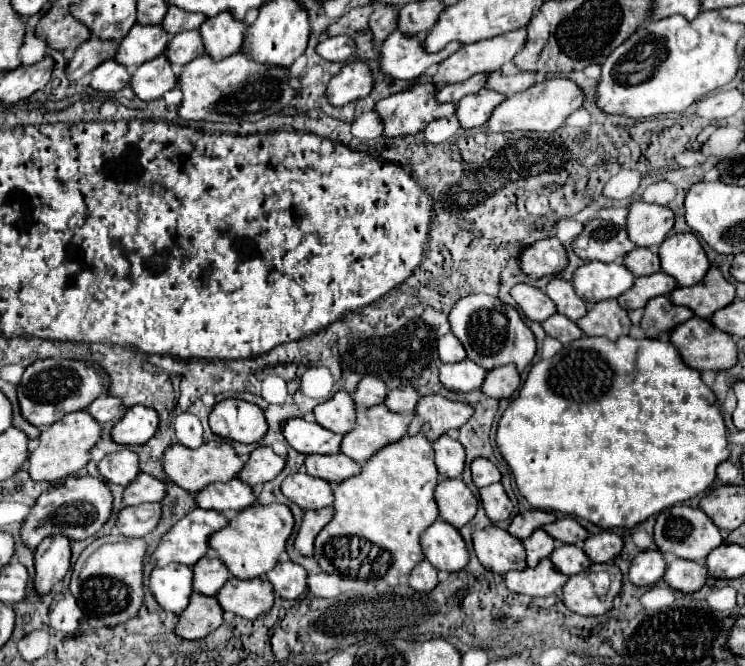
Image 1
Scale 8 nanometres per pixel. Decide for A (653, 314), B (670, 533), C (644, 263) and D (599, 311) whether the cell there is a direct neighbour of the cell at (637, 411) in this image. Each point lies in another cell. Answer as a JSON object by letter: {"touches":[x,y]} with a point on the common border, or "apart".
{"A":{"touches":[654,338]},"B":{"touches":[668,507]},"C":"apart","D":{"touches":[606,337]}}

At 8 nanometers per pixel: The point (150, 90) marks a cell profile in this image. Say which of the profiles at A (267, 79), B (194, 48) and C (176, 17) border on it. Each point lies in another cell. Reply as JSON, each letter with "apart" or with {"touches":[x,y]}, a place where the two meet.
{"A":{"touches":[177,79]},"B":{"touches":[169,62]},"C":"apart"}

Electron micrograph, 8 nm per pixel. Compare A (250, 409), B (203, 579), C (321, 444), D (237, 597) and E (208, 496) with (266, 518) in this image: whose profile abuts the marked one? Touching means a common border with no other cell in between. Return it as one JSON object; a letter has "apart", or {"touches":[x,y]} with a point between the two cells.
{"A":"apart","B":{"touches":[224,563]},"C":"apart","D":{"touches":[247,579]},"E":{"touches":[243,510]}}

